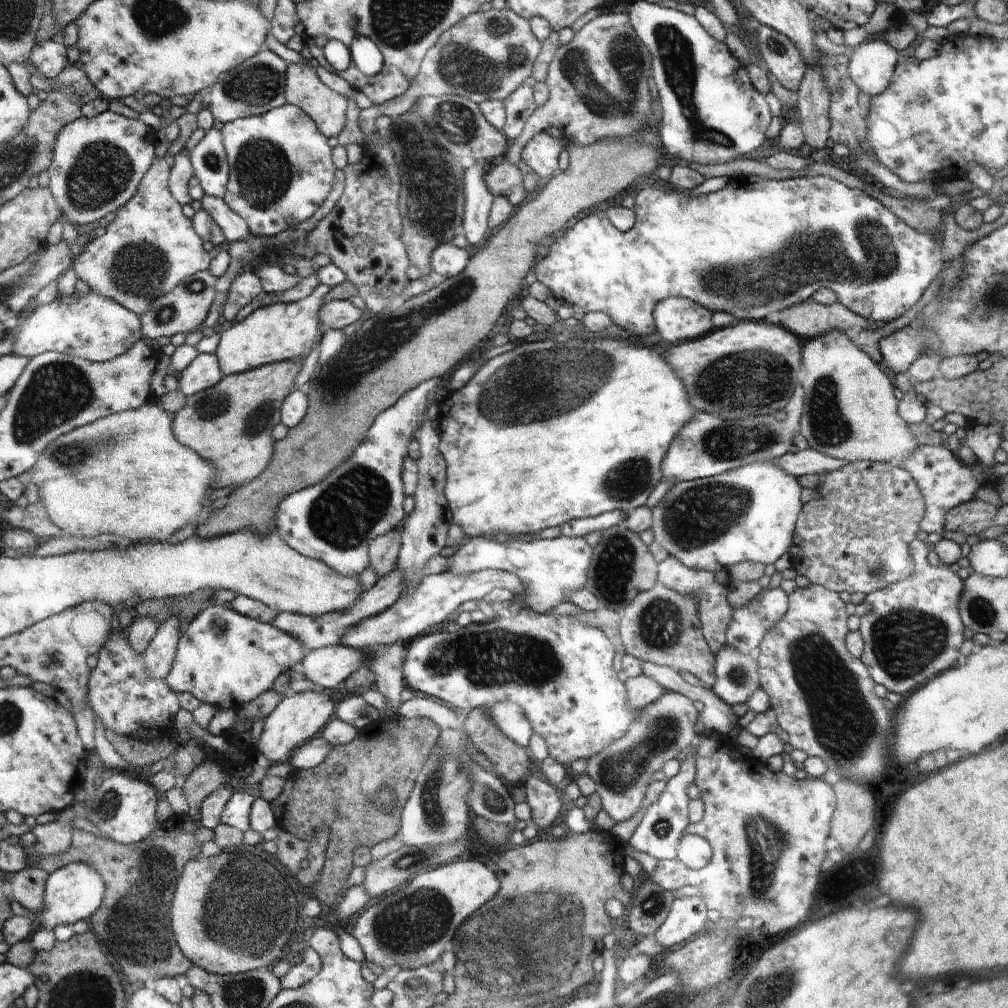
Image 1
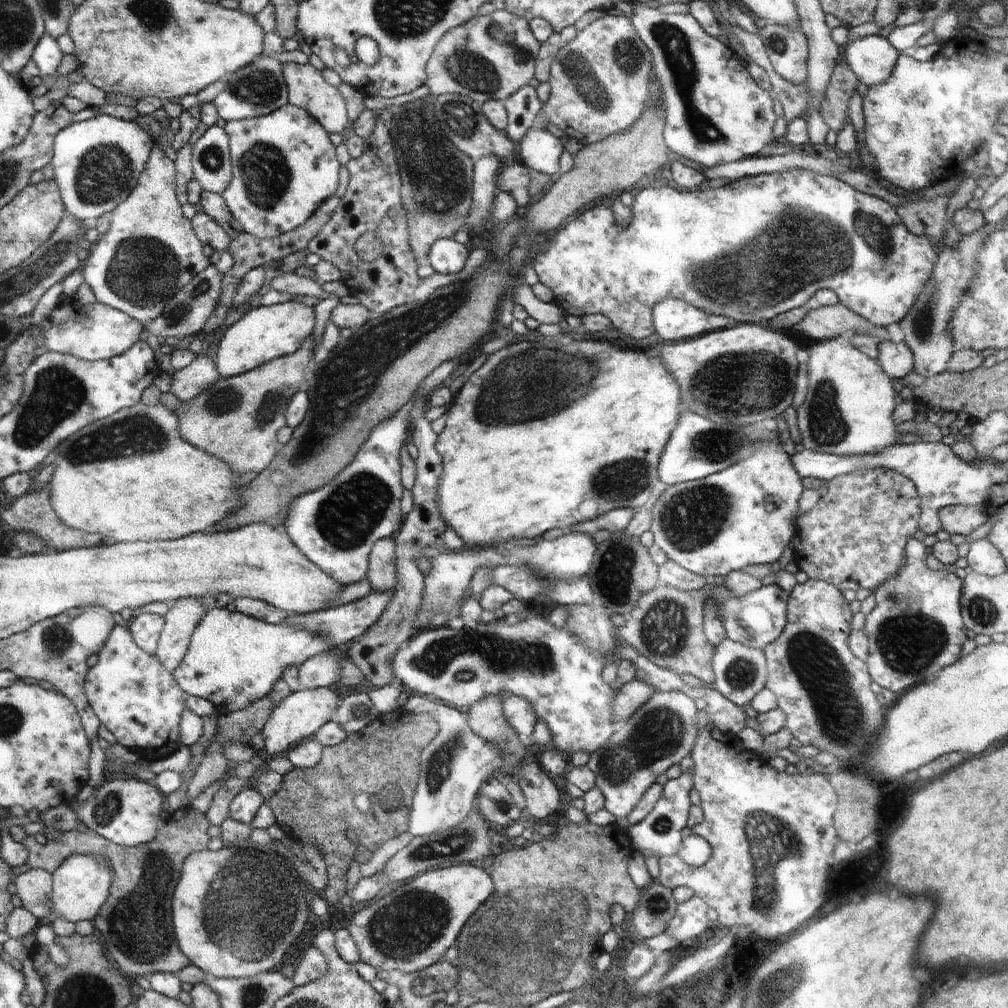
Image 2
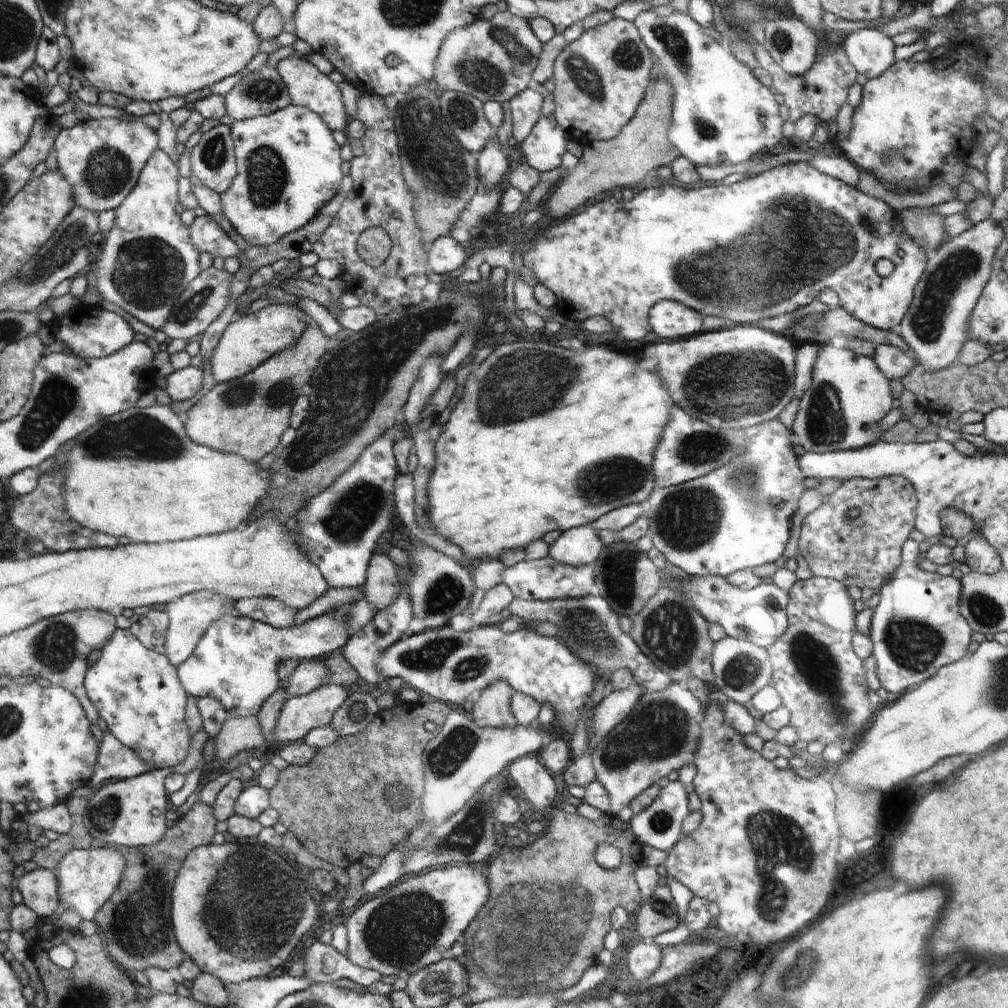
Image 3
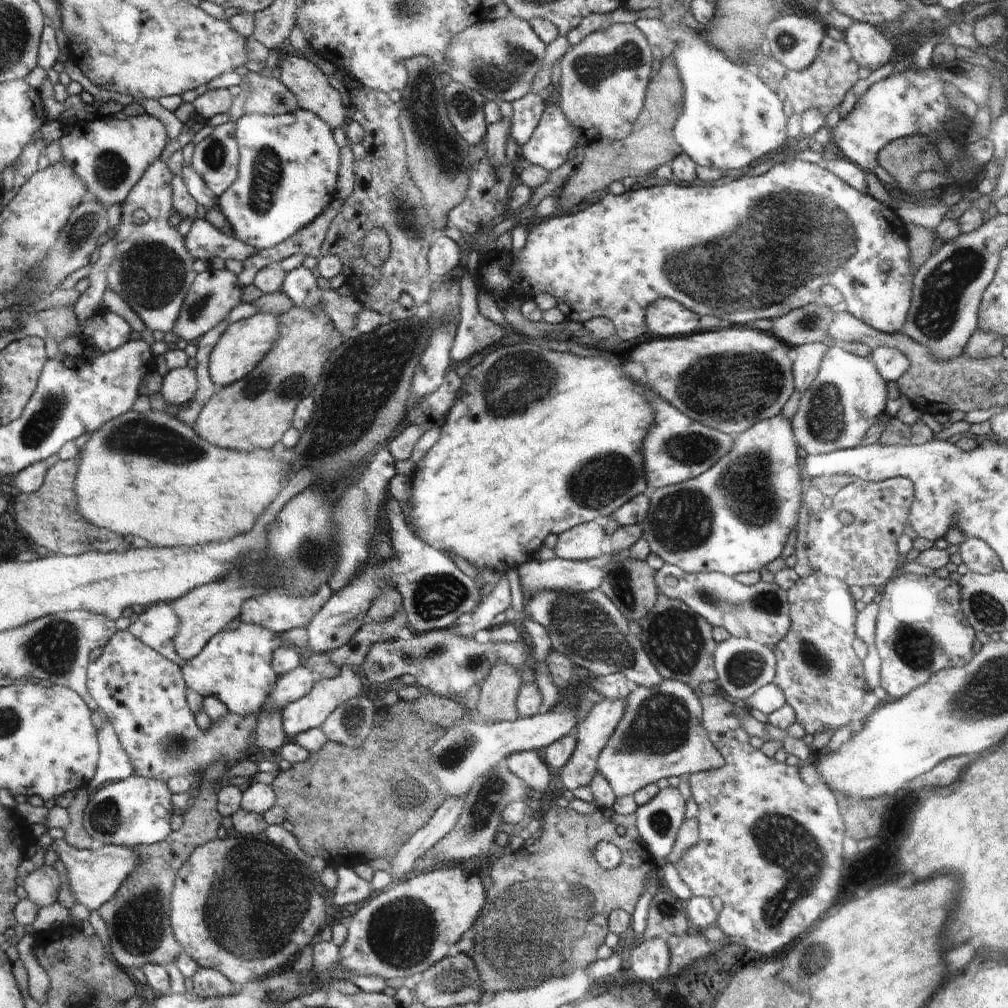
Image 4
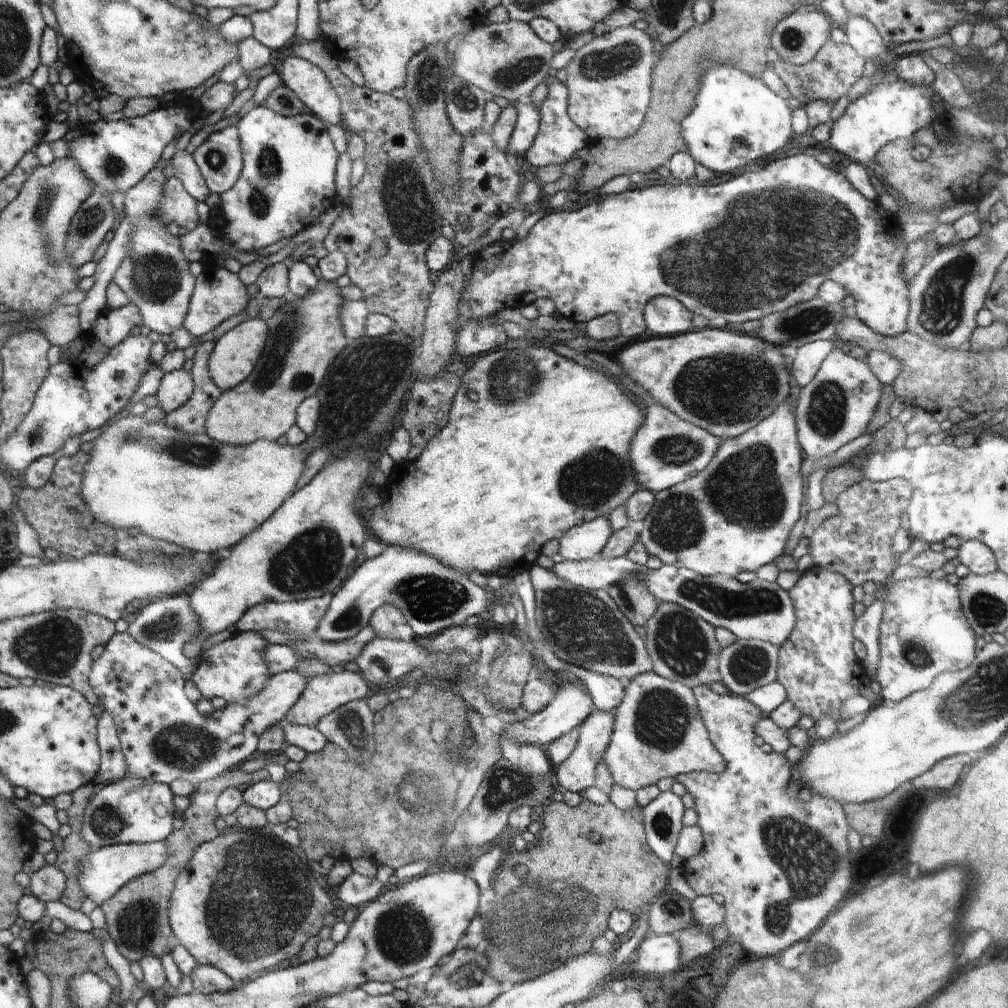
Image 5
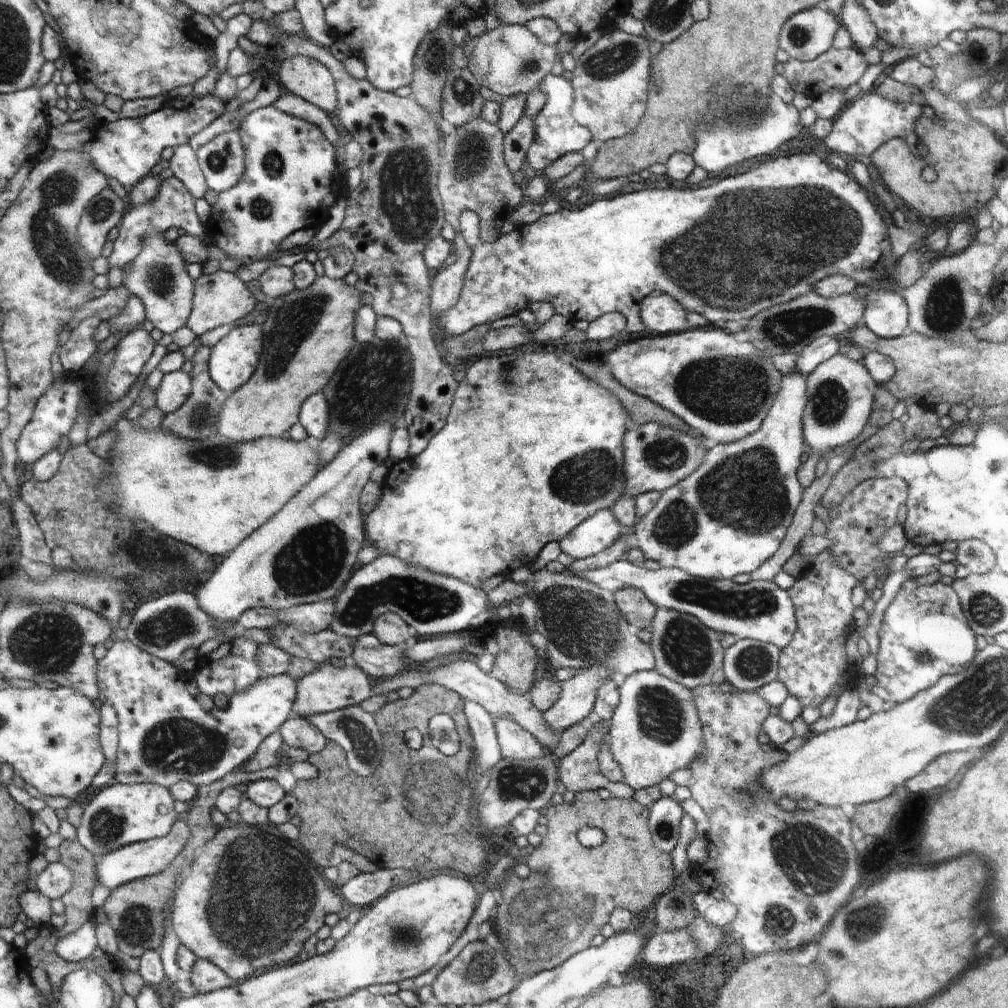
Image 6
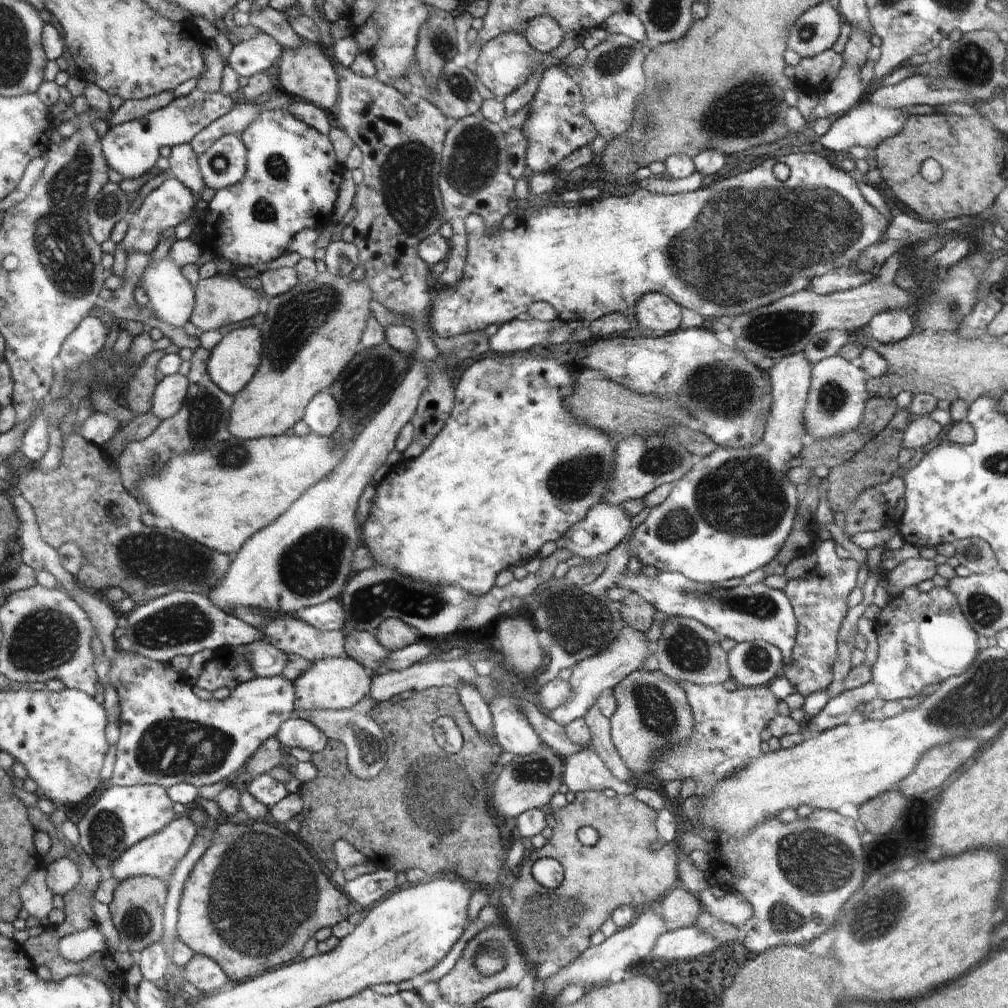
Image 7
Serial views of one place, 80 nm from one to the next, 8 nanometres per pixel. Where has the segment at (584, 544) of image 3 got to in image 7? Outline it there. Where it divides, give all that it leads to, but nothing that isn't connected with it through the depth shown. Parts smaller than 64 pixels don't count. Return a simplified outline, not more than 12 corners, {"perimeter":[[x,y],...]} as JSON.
{"perimeter":[[596,503],[556,542],[594,559],[608,555],[632,528],[631,514]]}

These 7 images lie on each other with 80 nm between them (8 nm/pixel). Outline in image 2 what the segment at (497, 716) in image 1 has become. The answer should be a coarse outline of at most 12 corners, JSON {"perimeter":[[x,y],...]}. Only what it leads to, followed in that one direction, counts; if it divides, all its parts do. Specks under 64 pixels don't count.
{"perimeter":[[504,696],[503,713],[520,740],[530,746],[537,723],[532,705]]}

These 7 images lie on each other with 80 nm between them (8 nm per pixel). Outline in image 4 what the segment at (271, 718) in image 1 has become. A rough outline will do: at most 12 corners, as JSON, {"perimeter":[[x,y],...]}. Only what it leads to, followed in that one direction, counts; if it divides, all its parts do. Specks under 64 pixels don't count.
{"perimeter":[[346,665],[283,708],[288,739],[322,728],[332,711],[364,694]]}

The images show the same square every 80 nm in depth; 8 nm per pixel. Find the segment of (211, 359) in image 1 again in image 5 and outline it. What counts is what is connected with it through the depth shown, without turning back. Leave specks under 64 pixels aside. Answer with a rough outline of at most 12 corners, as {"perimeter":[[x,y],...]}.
{"perimeter":[[190,372],[164,374],[156,394],[167,413],[183,406],[194,394]]}

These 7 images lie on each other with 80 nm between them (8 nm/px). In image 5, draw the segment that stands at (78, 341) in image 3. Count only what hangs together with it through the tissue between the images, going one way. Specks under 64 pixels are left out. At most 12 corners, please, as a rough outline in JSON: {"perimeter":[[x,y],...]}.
{"perimeter":[[132,303],[105,311],[96,319],[94,336],[112,348],[143,325]]}

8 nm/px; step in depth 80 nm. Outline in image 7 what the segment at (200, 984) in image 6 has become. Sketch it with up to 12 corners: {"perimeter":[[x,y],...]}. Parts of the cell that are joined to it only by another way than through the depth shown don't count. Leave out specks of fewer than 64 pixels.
{"perimeter":[[195,954],[183,966],[184,982],[202,993],[229,981],[213,958]]}

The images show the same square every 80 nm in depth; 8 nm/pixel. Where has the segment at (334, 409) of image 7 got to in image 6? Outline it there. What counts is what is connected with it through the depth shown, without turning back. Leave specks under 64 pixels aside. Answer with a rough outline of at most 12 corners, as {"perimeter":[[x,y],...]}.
{"perimeter":[[323,391],[304,402],[299,422],[319,442],[329,432],[329,402]]}

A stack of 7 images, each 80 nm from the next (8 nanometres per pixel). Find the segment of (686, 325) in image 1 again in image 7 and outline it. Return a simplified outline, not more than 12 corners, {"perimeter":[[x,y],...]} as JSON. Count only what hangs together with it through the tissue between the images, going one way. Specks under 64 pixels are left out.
{"perimeter":[[663,293],[636,301],[642,330],[682,330],[682,307]]}

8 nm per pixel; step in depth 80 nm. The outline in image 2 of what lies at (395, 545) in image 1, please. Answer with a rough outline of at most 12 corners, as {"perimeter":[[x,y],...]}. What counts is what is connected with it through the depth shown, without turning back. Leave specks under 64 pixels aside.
{"perimeter":[[394,537],[370,554],[367,579],[374,591],[397,585]]}

